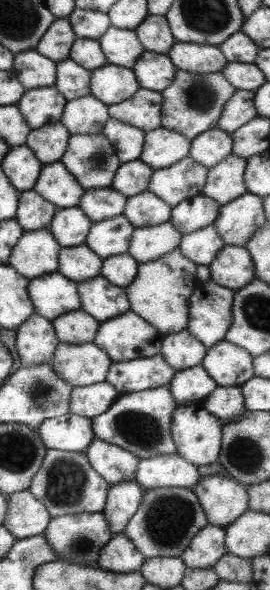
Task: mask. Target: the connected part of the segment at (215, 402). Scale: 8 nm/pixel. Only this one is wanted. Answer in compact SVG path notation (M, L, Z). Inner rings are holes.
M217 387L203 400L201 407L223 426L241 418L246 411L240 387Z

